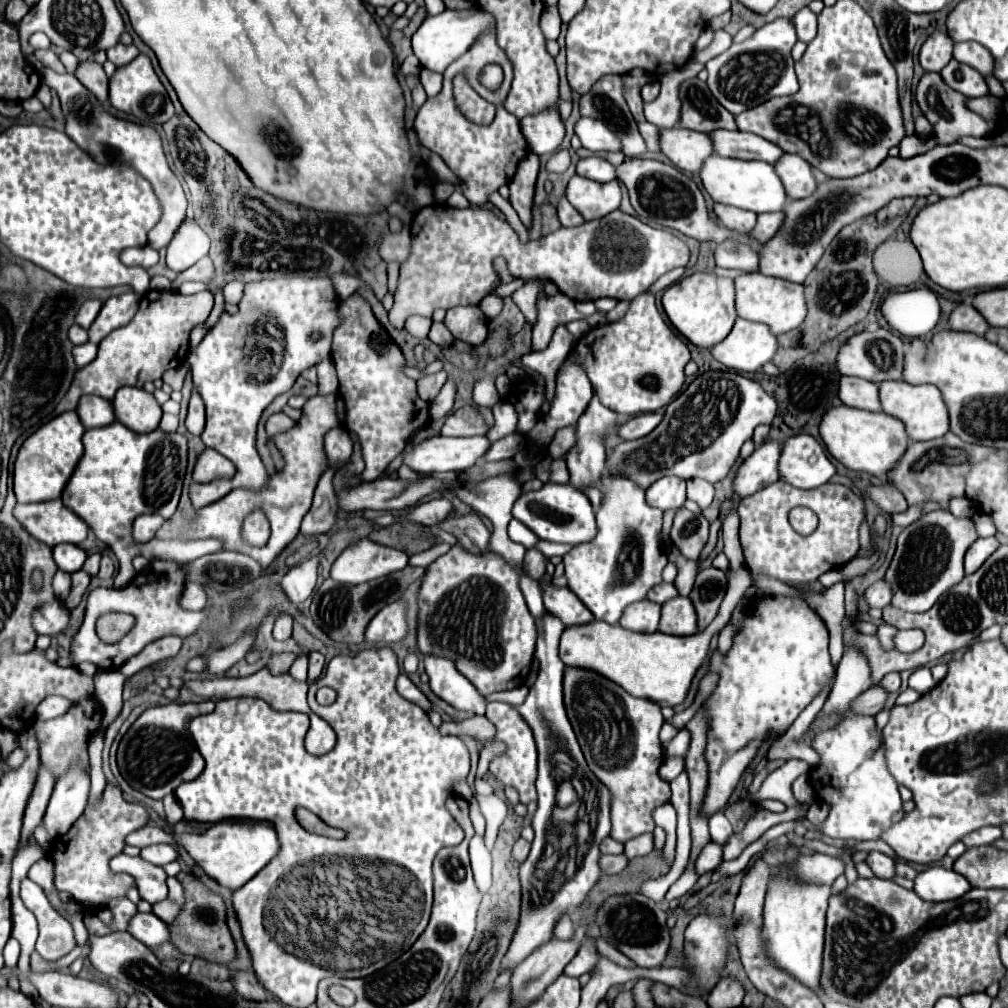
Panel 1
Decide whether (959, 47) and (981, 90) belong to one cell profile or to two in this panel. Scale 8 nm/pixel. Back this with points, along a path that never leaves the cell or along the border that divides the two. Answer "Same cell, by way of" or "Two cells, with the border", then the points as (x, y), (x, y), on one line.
Two cells, with the border (953, 57), (958, 62), (975, 68), (976, 70), (978, 70), (978, 72), (980, 72), (980, 74), (983, 74), (985, 77)

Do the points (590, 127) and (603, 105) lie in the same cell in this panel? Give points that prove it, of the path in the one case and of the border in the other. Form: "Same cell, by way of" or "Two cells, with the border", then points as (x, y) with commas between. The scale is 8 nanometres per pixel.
Two cells, with the border (581, 117), (596, 118), (596, 120), (606, 124), (617, 136), (617, 141), (620, 141), (621, 151)

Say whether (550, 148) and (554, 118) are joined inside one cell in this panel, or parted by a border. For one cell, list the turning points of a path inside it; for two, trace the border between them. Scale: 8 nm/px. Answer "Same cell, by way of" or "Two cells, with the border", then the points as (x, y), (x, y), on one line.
Same cell, by way of (554, 133)

